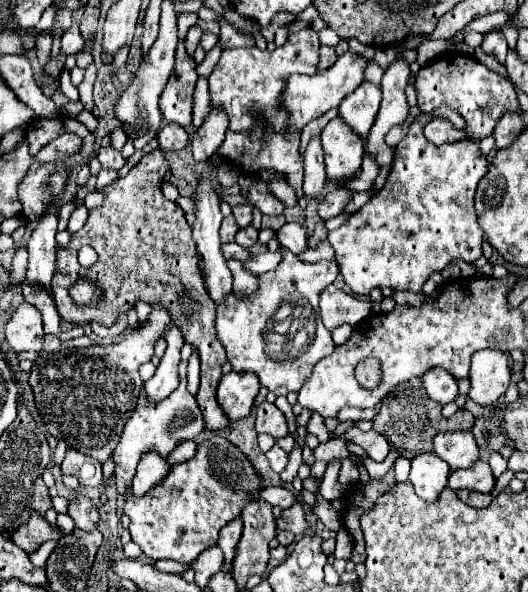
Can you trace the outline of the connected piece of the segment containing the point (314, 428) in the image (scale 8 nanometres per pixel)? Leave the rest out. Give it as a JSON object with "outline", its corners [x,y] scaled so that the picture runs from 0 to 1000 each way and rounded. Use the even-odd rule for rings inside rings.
{"outline":[[[591,696],[587,709],[583,709],[583,716],[580,716],[580,726],[583,726],[587,733],[595,733],[606,747],[617,747],[617,743],[625,740],[625,733],[621,733],[621,726],[617,726],[617,720],[614,720],[614,706],[606,706],[606,699],[595,699],[595,696]]]}

